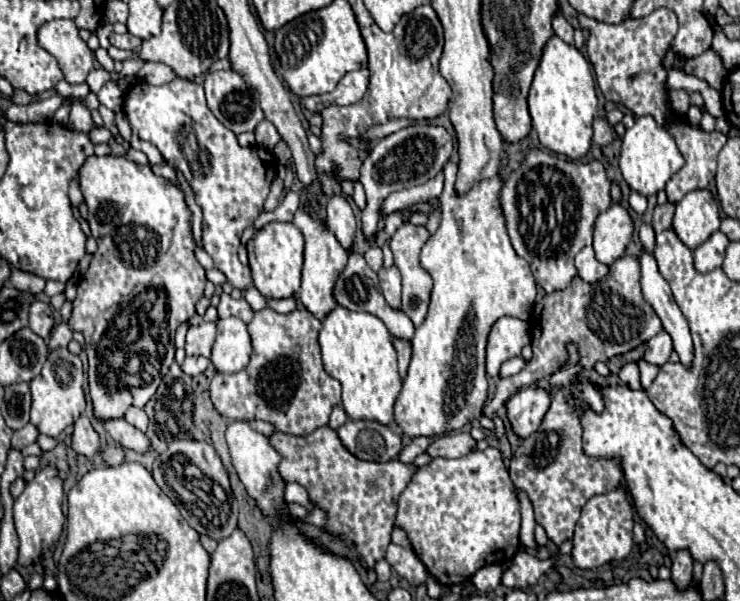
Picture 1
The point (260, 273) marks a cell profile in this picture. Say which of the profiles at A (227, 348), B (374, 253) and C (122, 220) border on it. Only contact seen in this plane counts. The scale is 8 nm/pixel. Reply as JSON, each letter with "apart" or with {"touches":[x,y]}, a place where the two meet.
{"A":"apart","B":"apart","C":"apart"}

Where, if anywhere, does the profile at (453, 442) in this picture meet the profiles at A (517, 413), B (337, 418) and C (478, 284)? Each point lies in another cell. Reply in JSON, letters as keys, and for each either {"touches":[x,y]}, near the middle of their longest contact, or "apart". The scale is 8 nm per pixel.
{"A":"apart","B":"apart","C":{"touches":[446,433]}}

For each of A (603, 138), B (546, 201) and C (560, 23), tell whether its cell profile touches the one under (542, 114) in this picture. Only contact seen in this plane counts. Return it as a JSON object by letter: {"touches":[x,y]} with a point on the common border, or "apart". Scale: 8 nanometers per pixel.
{"A":{"touches":[592,130]},"B":{"touches":[559,154]},"C":{"touches":[563,39]}}

